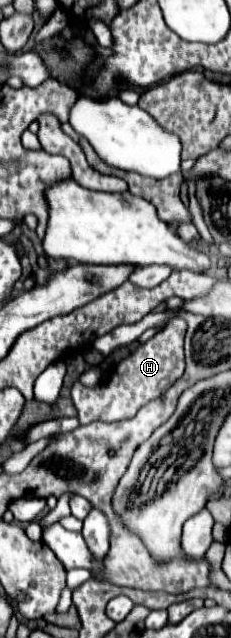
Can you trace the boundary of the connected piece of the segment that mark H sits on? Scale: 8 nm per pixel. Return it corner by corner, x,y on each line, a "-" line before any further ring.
173,318
161,332
141,344
131,356
121,360
115,372
101,380
95,388
87,388
81,382
75,382
71,388
71,398
77,408
77,418
81,424
89,424
95,420
101,422
117,422
127,420
137,414
137,410
151,402
155,396
163,394
179,376
183,374
183,336
187,330
187,322
183,318

